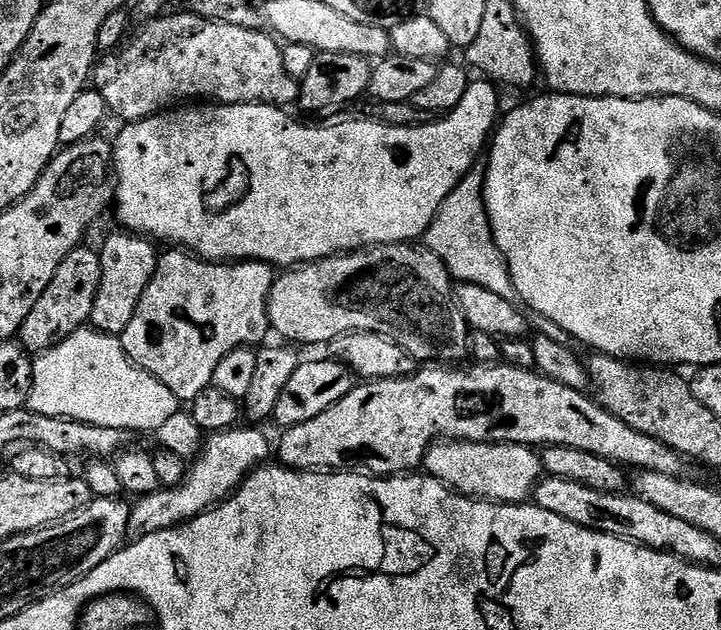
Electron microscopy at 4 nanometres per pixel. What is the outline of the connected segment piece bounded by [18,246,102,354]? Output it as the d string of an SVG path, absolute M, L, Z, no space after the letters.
M81 246L66 254L66 262L62 262L62 266L58 266L58 274L54 274L54 282L46 286L46 294L42 294L34 310L30 310L30 318L22 322L19 343L24 345L29 354L39 354L66 342L66 338L79 332L91 321L94 298L101 282L102 262L95 247Z

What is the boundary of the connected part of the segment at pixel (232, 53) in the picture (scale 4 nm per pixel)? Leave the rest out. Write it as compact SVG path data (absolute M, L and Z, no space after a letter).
M165 14L143 25L136 37L133 35L119 51L105 55L95 65L95 91L102 94L113 117L121 116L124 122L145 120L181 102L277 106L297 103L300 86L286 74L275 35L183 15Z

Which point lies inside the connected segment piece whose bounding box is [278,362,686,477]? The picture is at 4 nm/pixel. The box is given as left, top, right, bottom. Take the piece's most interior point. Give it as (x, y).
(385, 426)

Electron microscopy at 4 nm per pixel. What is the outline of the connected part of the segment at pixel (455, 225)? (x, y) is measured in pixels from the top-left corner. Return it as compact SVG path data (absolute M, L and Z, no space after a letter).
M480 170L467 172L458 182L458 186L442 202L434 222L424 233L422 240L427 244L446 266L453 281L460 284L482 286L482 290L490 290L502 298L515 301L516 287L508 269L502 250L498 250L498 242L494 240L490 218L484 201L484 175Z

